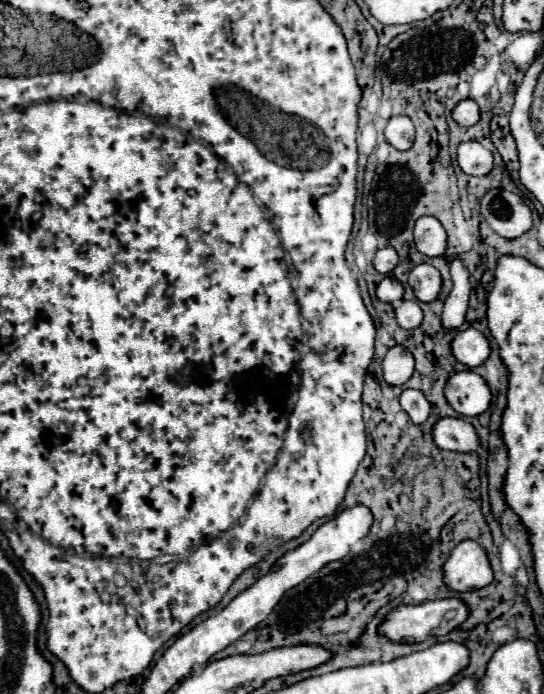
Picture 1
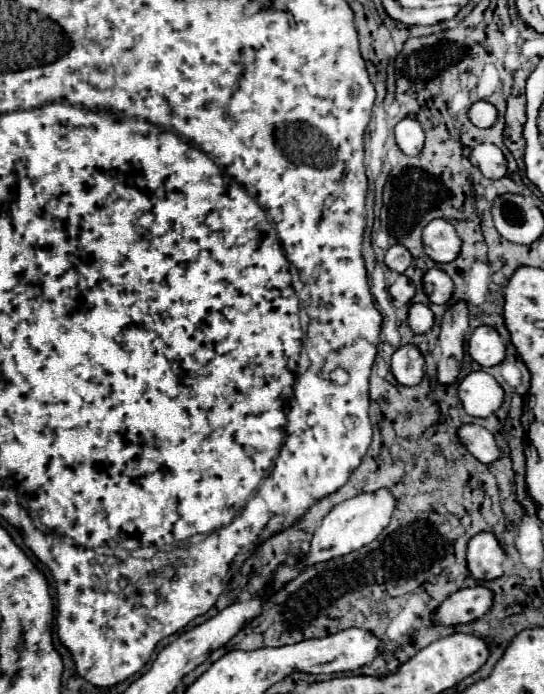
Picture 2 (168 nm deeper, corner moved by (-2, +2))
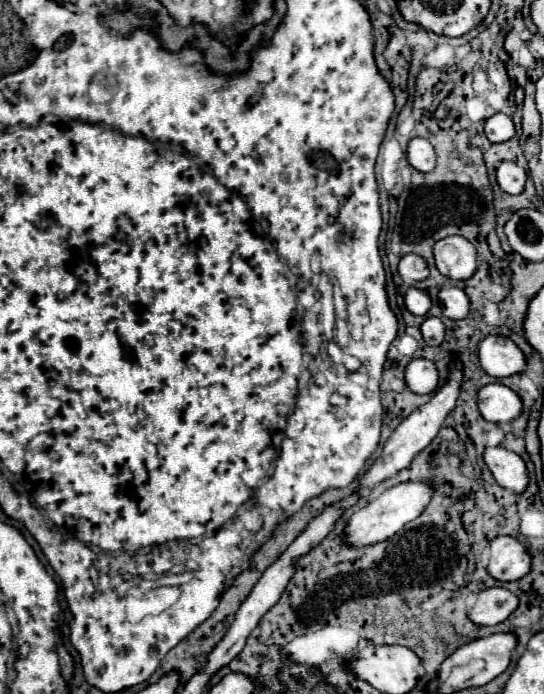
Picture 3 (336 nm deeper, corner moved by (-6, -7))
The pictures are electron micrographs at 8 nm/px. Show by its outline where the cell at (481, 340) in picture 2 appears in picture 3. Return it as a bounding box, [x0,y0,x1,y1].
[479,335,527,377]

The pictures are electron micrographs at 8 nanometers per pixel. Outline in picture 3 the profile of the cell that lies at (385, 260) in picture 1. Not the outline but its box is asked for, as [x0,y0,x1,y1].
[397,253,429,285]

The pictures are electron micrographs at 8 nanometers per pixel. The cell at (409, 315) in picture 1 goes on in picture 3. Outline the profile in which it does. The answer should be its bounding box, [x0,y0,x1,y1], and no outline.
[421,317,445,345]

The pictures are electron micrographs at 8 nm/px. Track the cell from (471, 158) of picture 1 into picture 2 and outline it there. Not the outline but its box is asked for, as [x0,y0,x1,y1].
[471,144,507,180]

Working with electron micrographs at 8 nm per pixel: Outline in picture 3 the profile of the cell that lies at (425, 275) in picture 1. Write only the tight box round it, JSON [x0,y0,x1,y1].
[439,287,469,319]

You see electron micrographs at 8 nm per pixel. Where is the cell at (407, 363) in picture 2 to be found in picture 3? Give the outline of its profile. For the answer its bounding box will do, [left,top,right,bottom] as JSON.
[405,359,439,395]

